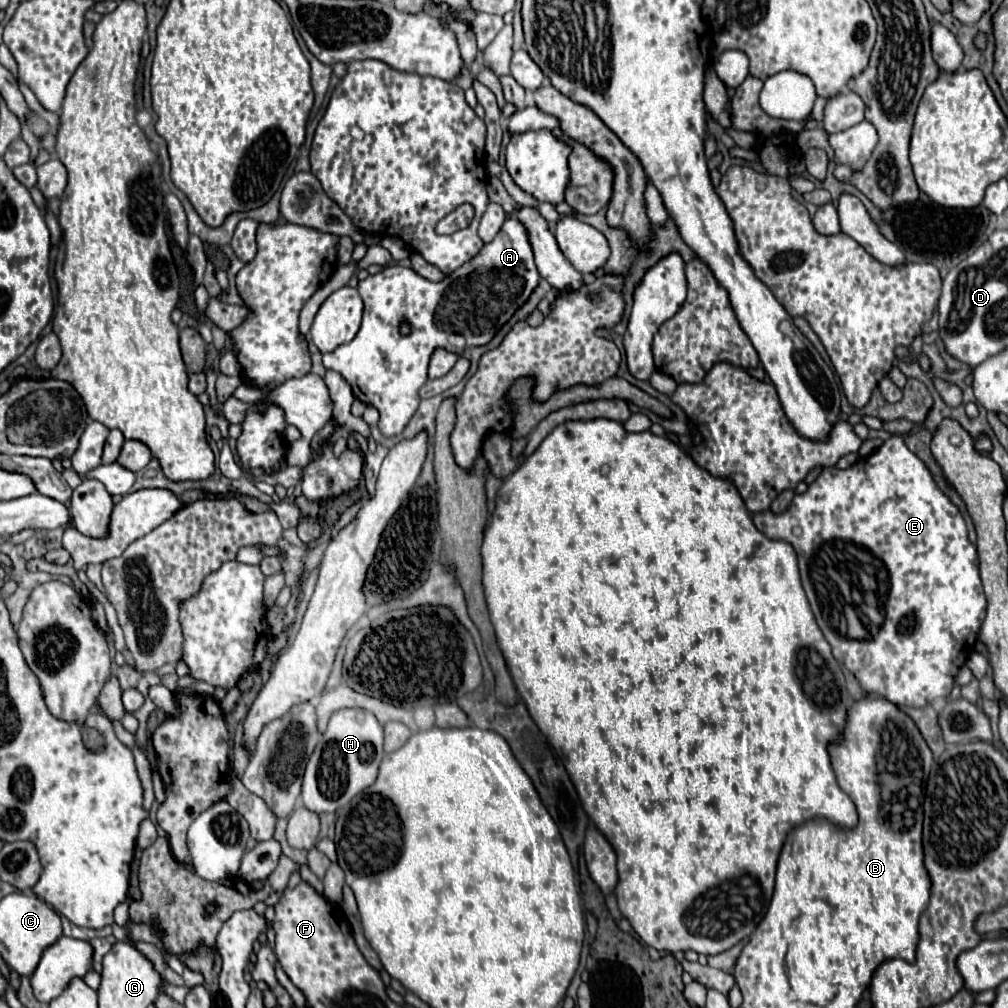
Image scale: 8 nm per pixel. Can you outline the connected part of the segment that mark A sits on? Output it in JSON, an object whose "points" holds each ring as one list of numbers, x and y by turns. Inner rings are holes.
{"points":[[510,216,506,218,504,226,492,242,484,244,472,260,444,276,444,280,440,282,430,282,416,274,412,268,404,266,386,266,382,272,360,280,358,292,364,300,362,326,352,342,342,344,336,350,324,354,324,366,328,370,340,372,344,380,352,386,356,398,380,410,378,428,384,436,396,436,404,430,404,426,420,404,418,390,426,382,432,352,436,348,444,348,452,354,462,356,468,348,486,346,512,318,512,314,528,302,538,282,540,274,536,272,536,264,532,260,532,244,528,244,528,230,524,228,524,224,520,224,520,220,516,220,516,216],[402,324,410,326,410,334,400,334]]}

